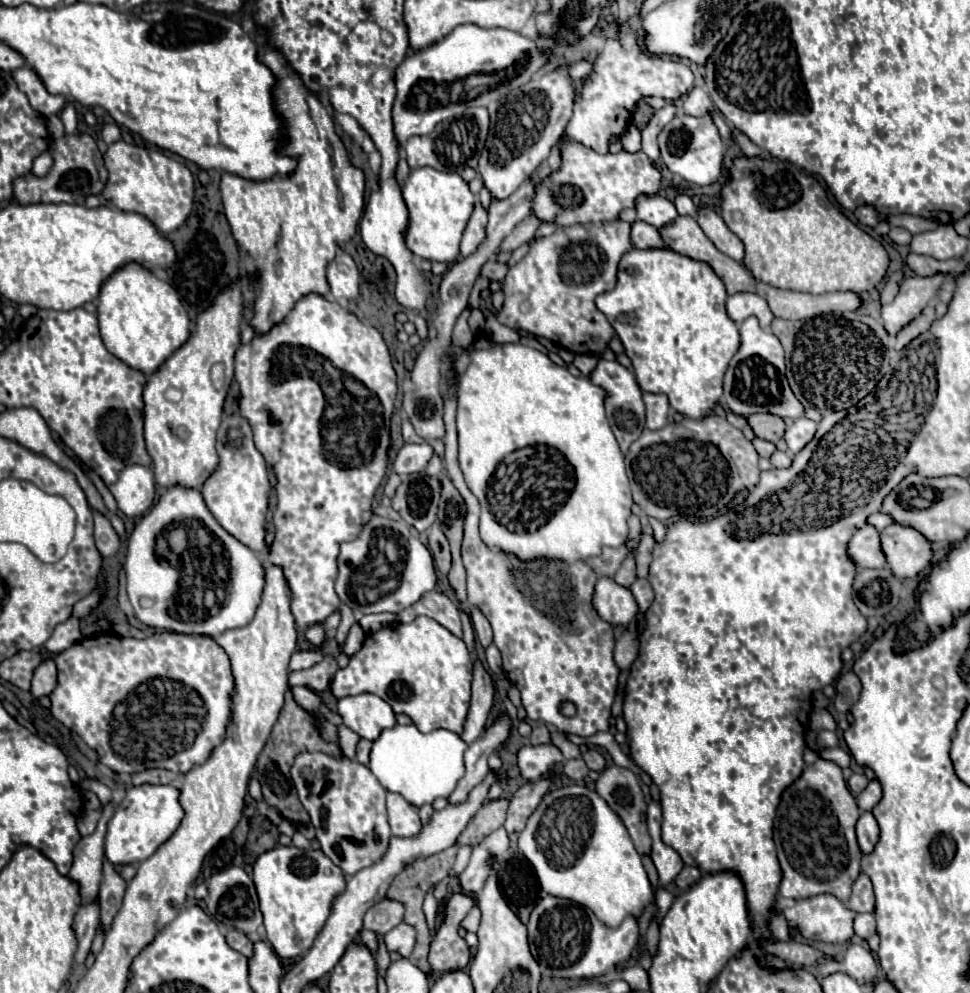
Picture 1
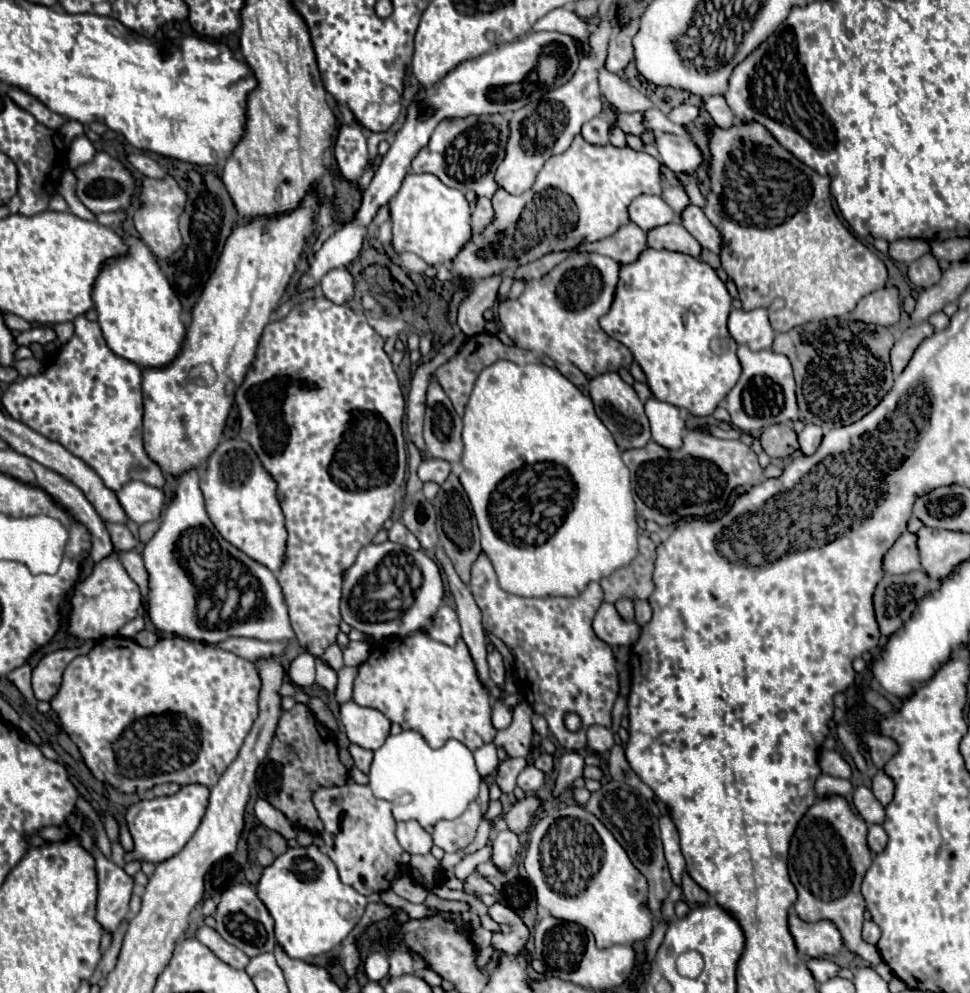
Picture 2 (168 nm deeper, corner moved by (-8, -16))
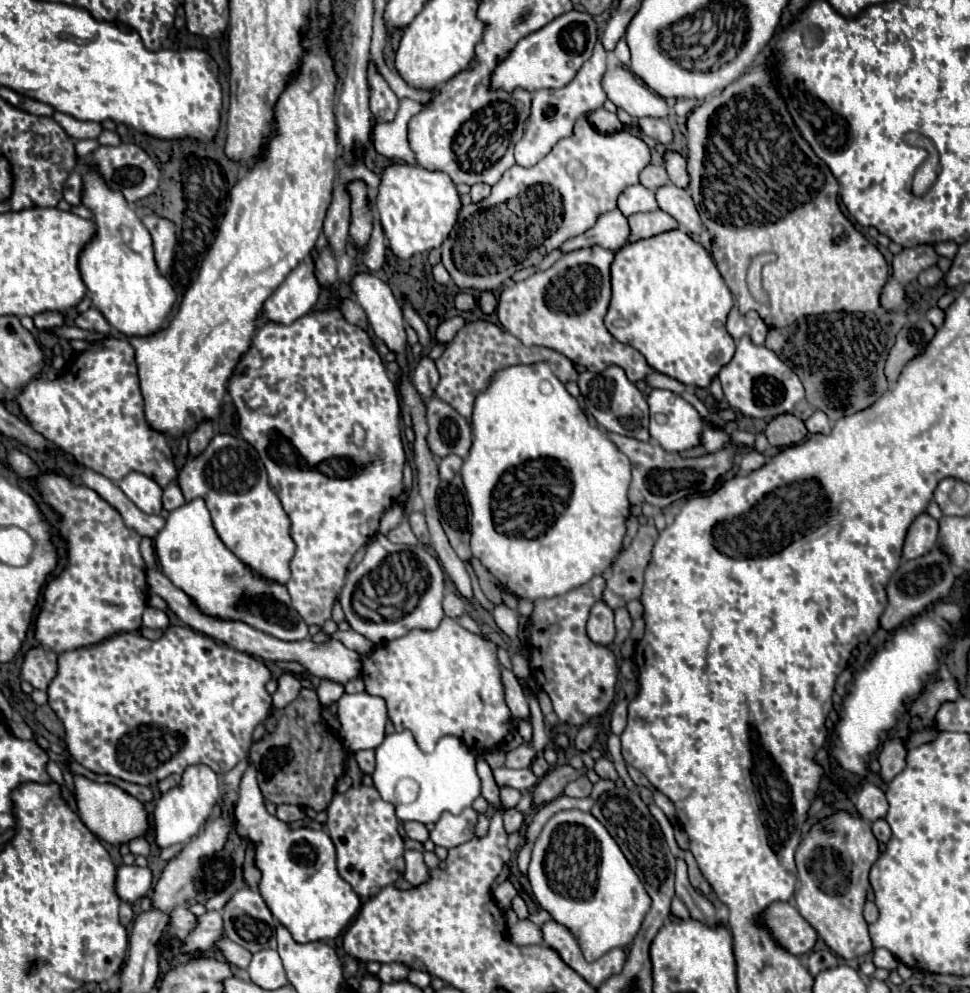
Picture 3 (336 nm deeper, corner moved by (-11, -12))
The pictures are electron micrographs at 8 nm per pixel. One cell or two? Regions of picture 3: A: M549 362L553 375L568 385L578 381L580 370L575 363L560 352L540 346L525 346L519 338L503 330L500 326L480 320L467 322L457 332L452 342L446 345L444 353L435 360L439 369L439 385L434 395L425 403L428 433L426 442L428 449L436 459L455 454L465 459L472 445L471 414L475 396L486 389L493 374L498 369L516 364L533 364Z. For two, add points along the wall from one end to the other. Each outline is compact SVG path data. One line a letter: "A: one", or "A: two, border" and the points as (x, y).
A: two, border (434, 395), (447, 401), (469, 422)

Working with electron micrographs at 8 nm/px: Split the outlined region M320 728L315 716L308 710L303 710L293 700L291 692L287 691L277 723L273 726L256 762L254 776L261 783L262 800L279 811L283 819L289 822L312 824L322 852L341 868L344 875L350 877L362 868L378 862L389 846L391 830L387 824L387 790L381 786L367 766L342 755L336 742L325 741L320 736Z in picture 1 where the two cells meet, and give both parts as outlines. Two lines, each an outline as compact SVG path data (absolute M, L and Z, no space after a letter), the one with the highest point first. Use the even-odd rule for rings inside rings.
M290 691L285 693L284 705L279 713L277 723L273 726L273 730L265 746L260 752L260 756L256 762L255 774L258 782L261 783L262 800L267 805L272 806L279 811L283 819L287 819L294 824L310 823L309 813L299 801L298 792L294 788L290 769L294 762L294 757L300 752L325 752L331 756L341 756L341 750L336 742L325 741L320 736L320 724L317 723L315 716L308 710L303 710L293 700Z
M300 752L295 755L290 776L299 801L309 813L316 839L327 858L347 877L378 862L389 846L391 830L387 824L387 790L363 764L325 752Z

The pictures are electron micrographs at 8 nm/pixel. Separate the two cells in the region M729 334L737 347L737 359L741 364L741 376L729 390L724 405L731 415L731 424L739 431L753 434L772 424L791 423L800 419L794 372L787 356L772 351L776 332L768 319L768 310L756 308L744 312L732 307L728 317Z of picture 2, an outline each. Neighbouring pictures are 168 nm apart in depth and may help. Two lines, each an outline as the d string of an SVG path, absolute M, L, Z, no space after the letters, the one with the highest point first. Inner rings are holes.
M732 307L728 317L728 329L736 344L745 345L754 351L772 349L776 335L765 308L744 312L743 309Z
M738 345L737 359L741 364L741 376L729 390L724 405L731 415L731 424L739 431L753 434L772 424L791 423L800 419L794 372L787 356L772 349L754 351Z

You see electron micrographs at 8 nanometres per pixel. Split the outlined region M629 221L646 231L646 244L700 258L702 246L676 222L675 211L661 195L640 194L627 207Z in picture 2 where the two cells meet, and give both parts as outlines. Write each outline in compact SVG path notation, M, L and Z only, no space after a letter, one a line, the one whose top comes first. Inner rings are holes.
M640 194L630 201L627 207L629 221L645 231L676 219L675 211L670 208L661 195Z
M669 222L646 231L646 244L657 250L667 249L676 252L690 254L694 258L700 258L702 246L694 240L689 232L682 228L680 222Z

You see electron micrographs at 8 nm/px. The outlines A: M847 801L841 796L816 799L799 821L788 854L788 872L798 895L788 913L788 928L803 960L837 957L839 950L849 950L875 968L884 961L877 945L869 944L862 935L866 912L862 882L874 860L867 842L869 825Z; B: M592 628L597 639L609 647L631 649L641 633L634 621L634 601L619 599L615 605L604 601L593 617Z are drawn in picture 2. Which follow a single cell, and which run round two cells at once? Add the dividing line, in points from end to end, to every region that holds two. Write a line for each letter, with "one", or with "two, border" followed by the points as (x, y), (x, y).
A: two, border (791, 909), (805, 921), (813, 922), (820, 919), (828, 919), (840, 934), (844, 949)
B: two, border (615, 605), (614, 608), (623, 619), (633, 621)

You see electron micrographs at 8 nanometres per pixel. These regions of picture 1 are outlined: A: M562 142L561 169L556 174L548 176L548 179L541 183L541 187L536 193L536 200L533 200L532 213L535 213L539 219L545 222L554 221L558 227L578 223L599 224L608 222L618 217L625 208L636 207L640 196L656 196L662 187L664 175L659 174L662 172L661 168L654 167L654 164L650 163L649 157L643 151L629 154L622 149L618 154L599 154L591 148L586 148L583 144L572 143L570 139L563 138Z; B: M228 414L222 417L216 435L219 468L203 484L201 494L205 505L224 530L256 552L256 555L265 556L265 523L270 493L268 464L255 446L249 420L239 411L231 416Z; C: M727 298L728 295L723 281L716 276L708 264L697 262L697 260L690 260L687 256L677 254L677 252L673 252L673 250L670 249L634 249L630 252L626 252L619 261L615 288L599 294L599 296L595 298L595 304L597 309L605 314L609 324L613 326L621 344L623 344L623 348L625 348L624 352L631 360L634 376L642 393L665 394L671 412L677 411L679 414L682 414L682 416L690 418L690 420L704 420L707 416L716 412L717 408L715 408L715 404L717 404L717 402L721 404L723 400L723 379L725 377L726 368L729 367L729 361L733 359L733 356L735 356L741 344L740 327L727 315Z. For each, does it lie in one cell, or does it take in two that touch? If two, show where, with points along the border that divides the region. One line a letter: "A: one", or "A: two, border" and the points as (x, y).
A: one
B: one
C: one

